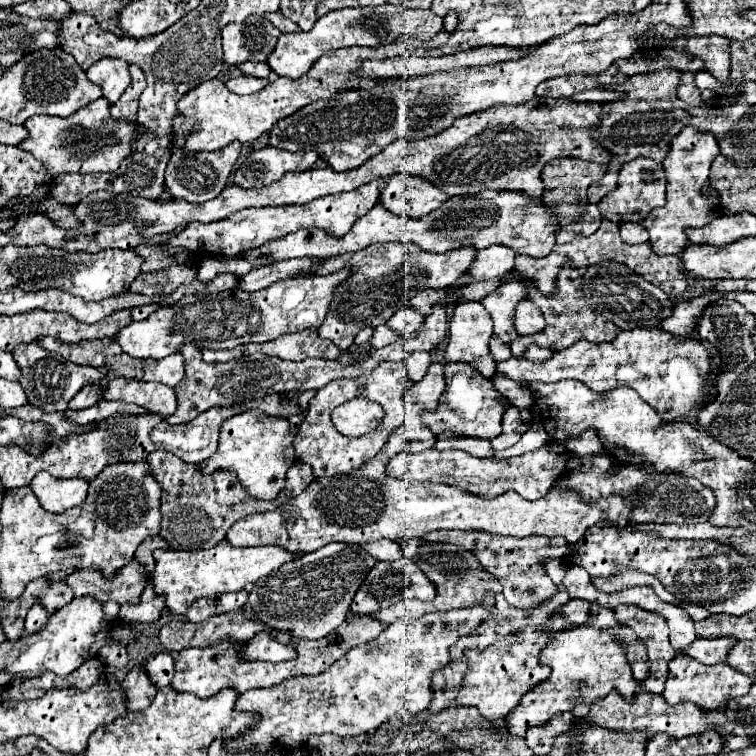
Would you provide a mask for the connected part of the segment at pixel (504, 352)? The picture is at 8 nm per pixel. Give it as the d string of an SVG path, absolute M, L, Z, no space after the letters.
M492 334L492 338L490 338L490 342L488 342L488 348L490 348L492 358L494 358L496 362L502 362L502 360L506 360L506 358L512 356L512 352L510 352L510 344L504 344L504 342L498 340L494 334Z

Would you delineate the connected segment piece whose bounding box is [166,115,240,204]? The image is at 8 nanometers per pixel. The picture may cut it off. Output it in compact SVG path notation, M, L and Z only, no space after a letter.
M178 115L173 122L172 158L170 158L168 168L166 168L166 188L174 198L202 204L202 202L208 202L210 198L216 198L222 192L222 188L226 186L230 170L240 156L240 144L232 142L216 152L188 152L188 150L184 150L184 144L186 144L188 134L193 133L196 126L195 119L183 115Z

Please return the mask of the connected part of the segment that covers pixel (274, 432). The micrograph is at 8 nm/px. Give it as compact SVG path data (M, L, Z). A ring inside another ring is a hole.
M248 410L228 418L220 428L218 450L204 462L196 464L200 472L212 474L218 470L228 470L236 474L248 496L256 500L274 500L284 490L286 470L294 464L294 446L290 434L290 422L282 418L268 418L266 414L256 414Z

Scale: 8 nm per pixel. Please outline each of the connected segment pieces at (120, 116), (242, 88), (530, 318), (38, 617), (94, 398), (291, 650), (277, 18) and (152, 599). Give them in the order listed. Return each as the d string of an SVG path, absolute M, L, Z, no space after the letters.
M130 64L130 76L132 76L132 82L126 88L126 92L120 96L120 100L110 106L110 116L114 120L134 124L136 114L138 114L138 98L140 98L142 90L146 88L146 78L142 74L142 68L136 64Z
M238 76L226 82L230 92L234 94L254 94L260 92L268 84L266 78L254 78L254 76Z
M522 300L516 308L514 326L516 326L518 334L536 334L544 326L544 316L530 300Z
M42 602L34 604L30 610L28 610L28 616L26 616L26 622L24 622L24 632L22 632L22 638L24 636L30 636L30 634L36 634L42 630L42 626L48 622L50 618L50 612L42 606Z
M102 384L100 386L84 386L72 400L70 400L70 408L78 410L78 408L90 408L94 406L100 398L102 398Z
M260 630L240 652L242 660L264 660L264 662L282 662L296 658L298 652L292 644L282 644L270 636L270 630Z
M272 12L272 14L268 14L266 16L280 32L298 32L298 26L290 20L290 18L286 18L282 12Z
M150 584L146 586L144 594L142 594L142 602L138 606L130 606L130 604L122 604L120 608L120 618L126 622L136 622L136 624L150 624L156 622L160 618L160 612L164 608L162 598L158 598L154 594L154 590L150 590Z

